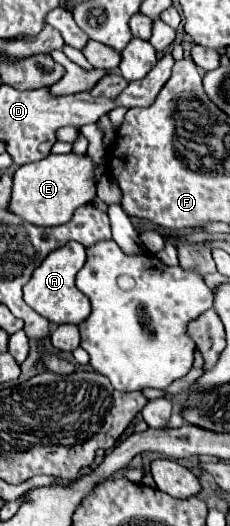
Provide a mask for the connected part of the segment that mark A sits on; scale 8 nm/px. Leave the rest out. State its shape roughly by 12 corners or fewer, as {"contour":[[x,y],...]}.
{"contour":[[77,241],[49,253],[23,287],[25,303],[51,323],[91,313],[75,287],[87,261]]}

